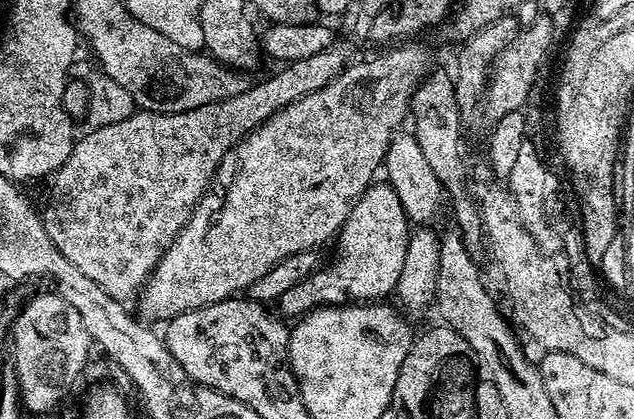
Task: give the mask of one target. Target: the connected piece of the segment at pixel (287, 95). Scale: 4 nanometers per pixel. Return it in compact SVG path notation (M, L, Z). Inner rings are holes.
M335 44L330 50L317 52L317 56L309 56L309 60L286 63L282 68L279 68L279 71L272 78L267 78L264 82L256 81L245 92L241 92L241 96L233 96L229 100L221 100L217 104L205 104L201 108L189 108L189 112L177 112L176 114L134 112L127 119L117 123L88 129L88 134L84 138L82 135L76 141L69 160L65 160L65 164L61 164L61 168L56 170L50 179L51 195L47 198L47 207L42 207L41 210L45 232L49 232L49 240L53 240L53 244L61 252L61 256L65 256L65 260L69 260L69 264L77 264L77 268L81 268L81 272L85 272L85 276L89 276L89 280L93 280L93 284L101 284L101 288L105 288L105 292L109 292L109 296L113 296L122 303L126 303L127 298L134 299L142 291L147 279L151 277L151 273L161 260L161 256L169 248L169 244L173 244L173 240L181 232L181 228L191 218L191 212L196 204L206 194L208 186L211 185L211 179L214 178L219 167L219 161L223 159L225 152L229 152L229 148L236 146L245 135L257 129L265 120L269 120L269 116L273 116L281 108L309 96L309 92L317 92L317 88L325 88L325 84L332 82L348 65L348 62L349 57L347 58L346 52L339 47L339 44Z

